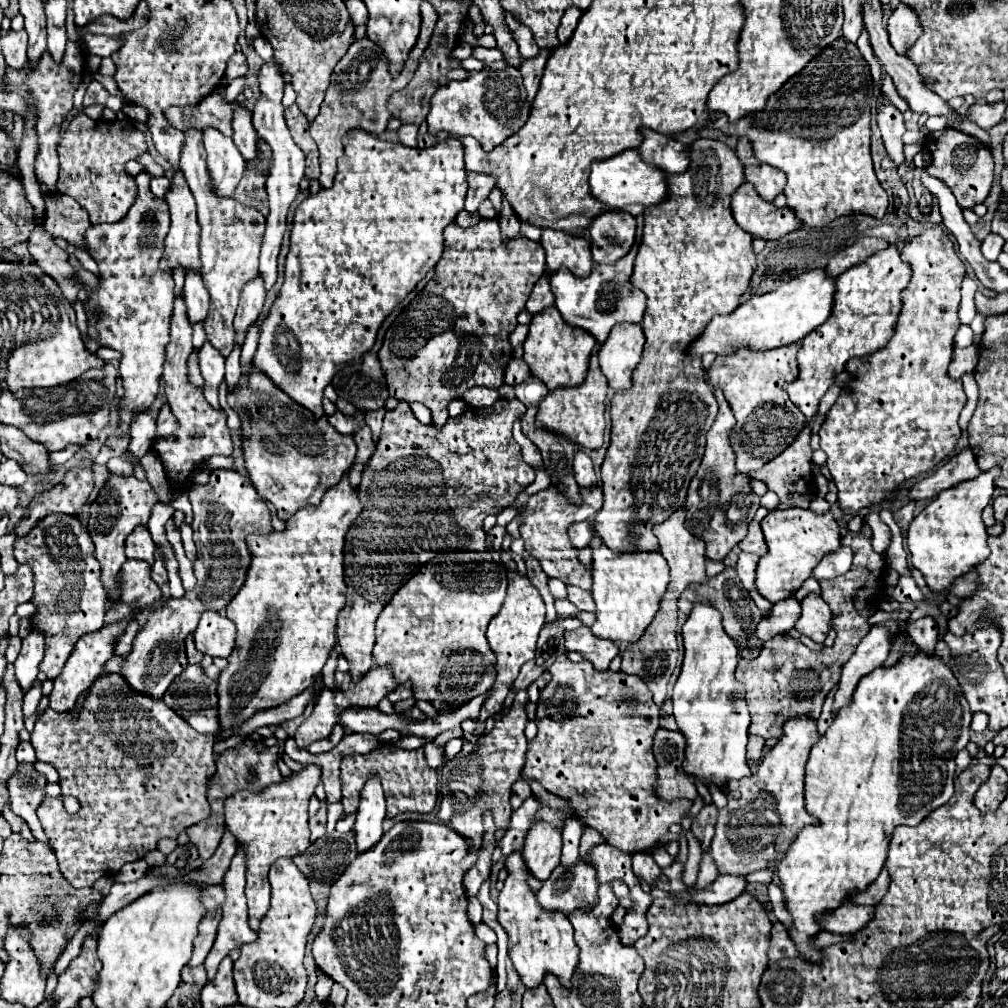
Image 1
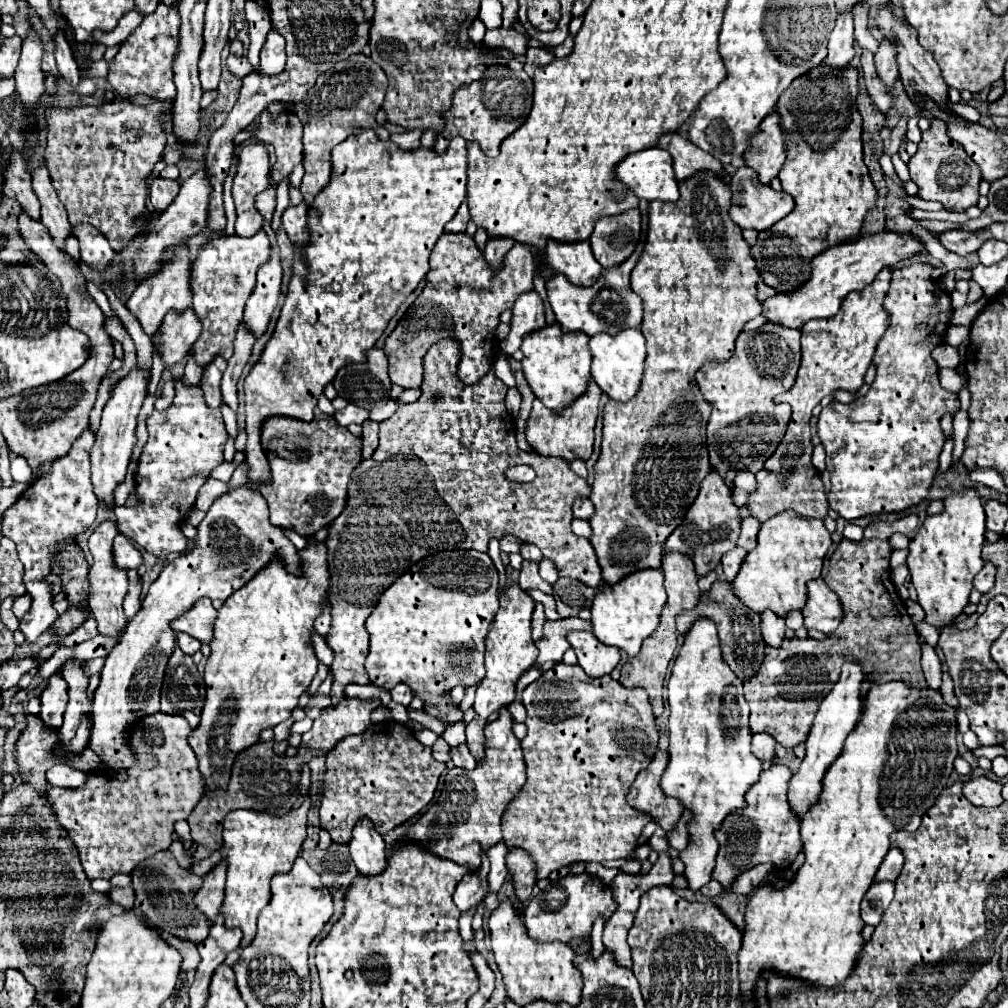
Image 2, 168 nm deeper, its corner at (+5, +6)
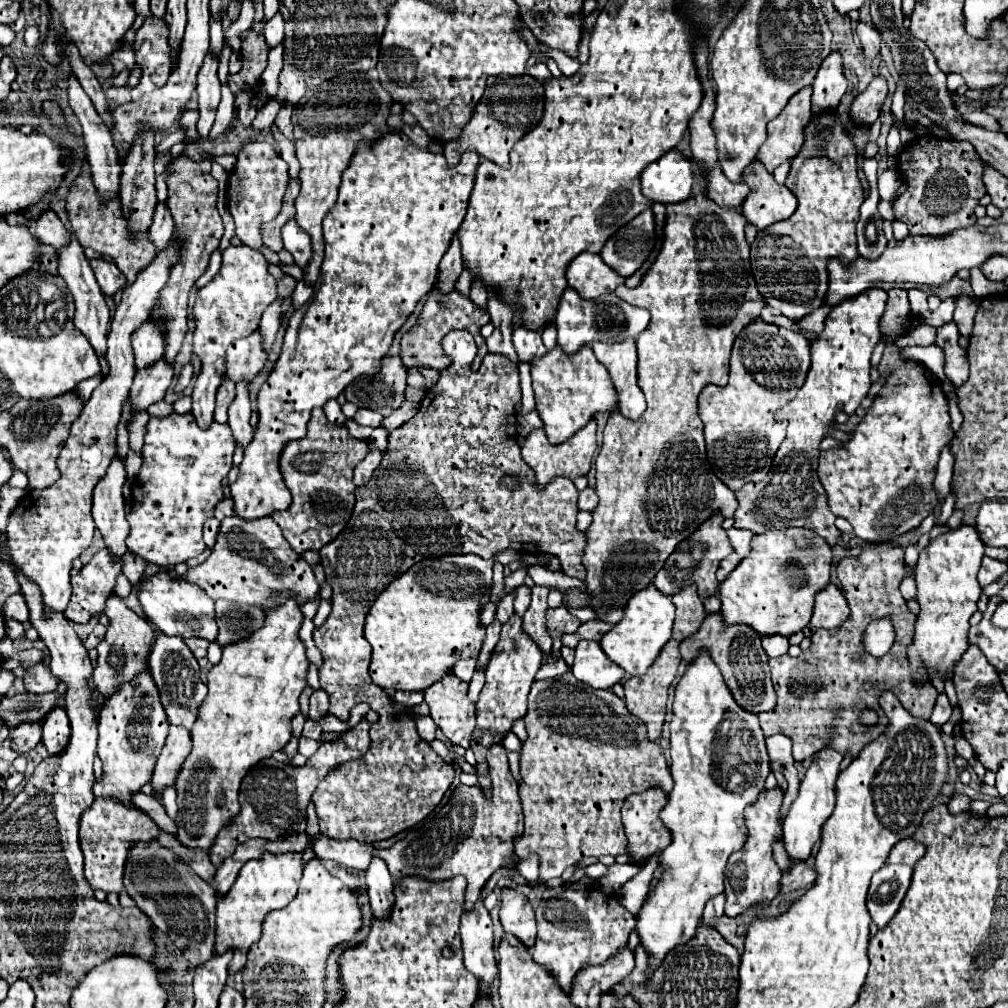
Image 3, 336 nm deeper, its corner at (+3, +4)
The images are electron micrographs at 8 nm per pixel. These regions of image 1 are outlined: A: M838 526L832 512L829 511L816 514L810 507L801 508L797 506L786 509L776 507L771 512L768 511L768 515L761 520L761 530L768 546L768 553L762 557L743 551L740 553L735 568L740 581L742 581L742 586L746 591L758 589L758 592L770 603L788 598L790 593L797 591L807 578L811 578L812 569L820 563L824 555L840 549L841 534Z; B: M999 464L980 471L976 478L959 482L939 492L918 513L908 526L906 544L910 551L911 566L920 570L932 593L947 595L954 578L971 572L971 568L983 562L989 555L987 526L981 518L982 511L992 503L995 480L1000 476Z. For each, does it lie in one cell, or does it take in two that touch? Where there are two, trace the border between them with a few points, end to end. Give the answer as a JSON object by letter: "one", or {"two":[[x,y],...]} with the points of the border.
{"A":{"two":[[759,557],[755,570],[755,588]]},"B":"one"}

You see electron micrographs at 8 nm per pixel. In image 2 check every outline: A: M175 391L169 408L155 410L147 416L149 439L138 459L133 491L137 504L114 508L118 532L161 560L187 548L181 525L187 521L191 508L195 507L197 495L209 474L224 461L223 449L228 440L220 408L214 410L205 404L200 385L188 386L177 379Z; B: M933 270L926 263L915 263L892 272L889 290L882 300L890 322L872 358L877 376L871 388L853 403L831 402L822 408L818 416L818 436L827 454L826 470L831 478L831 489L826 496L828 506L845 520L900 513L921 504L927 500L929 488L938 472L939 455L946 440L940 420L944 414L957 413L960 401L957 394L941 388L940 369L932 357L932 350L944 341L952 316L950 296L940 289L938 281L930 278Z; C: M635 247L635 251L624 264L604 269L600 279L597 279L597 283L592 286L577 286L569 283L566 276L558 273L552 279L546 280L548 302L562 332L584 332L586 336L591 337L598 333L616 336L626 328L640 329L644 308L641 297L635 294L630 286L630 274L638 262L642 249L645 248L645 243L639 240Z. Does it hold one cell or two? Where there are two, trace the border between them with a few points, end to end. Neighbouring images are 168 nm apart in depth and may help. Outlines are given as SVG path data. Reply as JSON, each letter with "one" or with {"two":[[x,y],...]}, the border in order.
{"A":"one","B":"one","C":"one"}

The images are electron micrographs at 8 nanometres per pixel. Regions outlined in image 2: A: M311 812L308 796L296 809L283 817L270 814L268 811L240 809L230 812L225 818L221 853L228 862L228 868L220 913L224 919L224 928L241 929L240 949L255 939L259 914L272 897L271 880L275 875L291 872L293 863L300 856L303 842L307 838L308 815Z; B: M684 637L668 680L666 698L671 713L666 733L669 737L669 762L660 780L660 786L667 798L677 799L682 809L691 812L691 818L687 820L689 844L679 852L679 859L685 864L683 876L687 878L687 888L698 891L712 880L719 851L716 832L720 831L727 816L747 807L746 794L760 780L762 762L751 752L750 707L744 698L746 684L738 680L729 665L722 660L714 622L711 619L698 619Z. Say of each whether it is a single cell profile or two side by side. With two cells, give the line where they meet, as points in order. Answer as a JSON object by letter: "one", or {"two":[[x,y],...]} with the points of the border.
{"A":"one","B":"one"}

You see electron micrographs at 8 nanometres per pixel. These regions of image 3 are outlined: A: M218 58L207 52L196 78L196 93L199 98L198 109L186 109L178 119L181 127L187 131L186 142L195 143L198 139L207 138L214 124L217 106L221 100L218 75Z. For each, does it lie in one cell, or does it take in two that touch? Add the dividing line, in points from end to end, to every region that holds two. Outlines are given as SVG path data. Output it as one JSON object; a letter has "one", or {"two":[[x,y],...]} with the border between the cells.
{"A":{"two":[[198,109],[199,114],[195,125],[198,138]]}}

